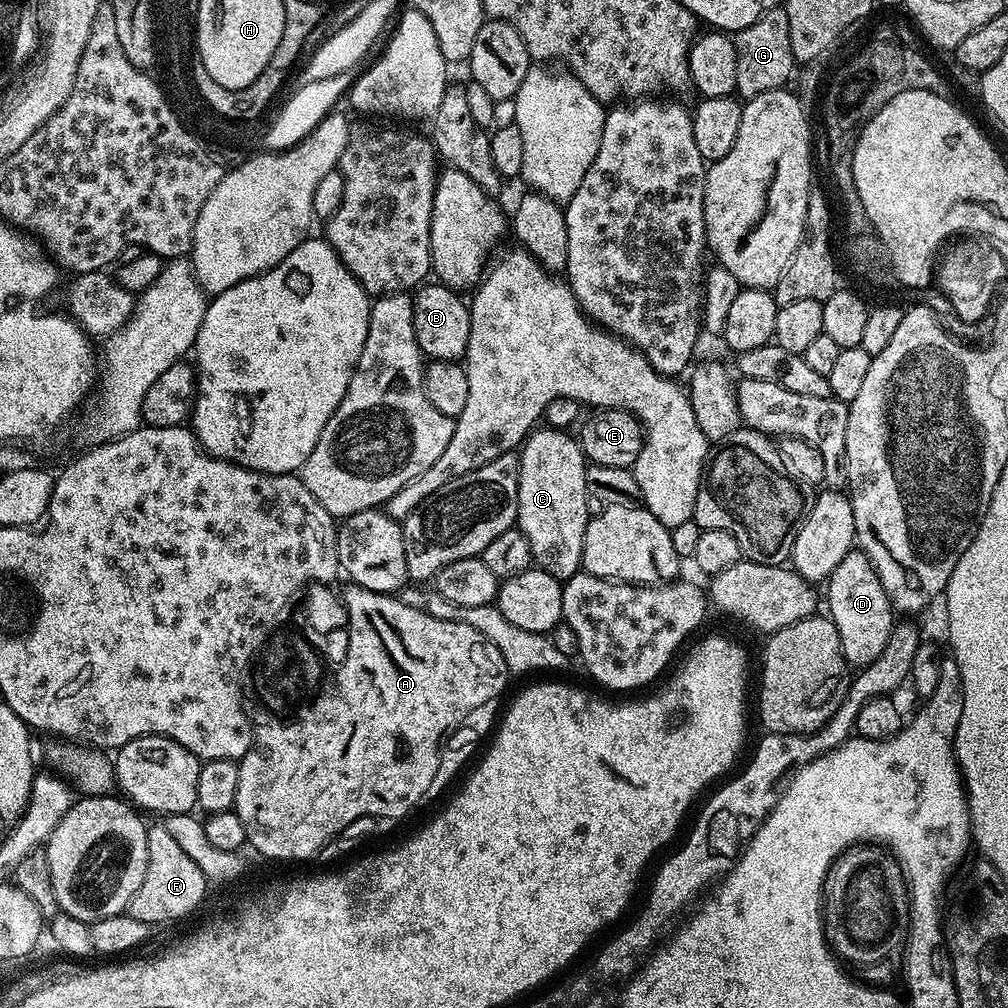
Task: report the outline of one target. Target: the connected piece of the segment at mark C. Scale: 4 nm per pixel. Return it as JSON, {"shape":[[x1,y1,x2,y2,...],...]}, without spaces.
{"shape":[[547,426,537,427,535,431,525,439,522,447,519,449,520,473,515,473,514,476,516,482,516,524,518,525,520,532,526,538,526,542,530,542,533,561,535,561,543,571,548,572,561,582,568,580,575,574,575,572,581,571,584,563,584,539,586,538,586,526,590,519,590,511,588,512,590,497,588,494,588,483,586,482,586,457,584,453,581,452,579,443,577,443,573,437,571,440,568,435,569,433,567,431,558,428,549,428]]}

